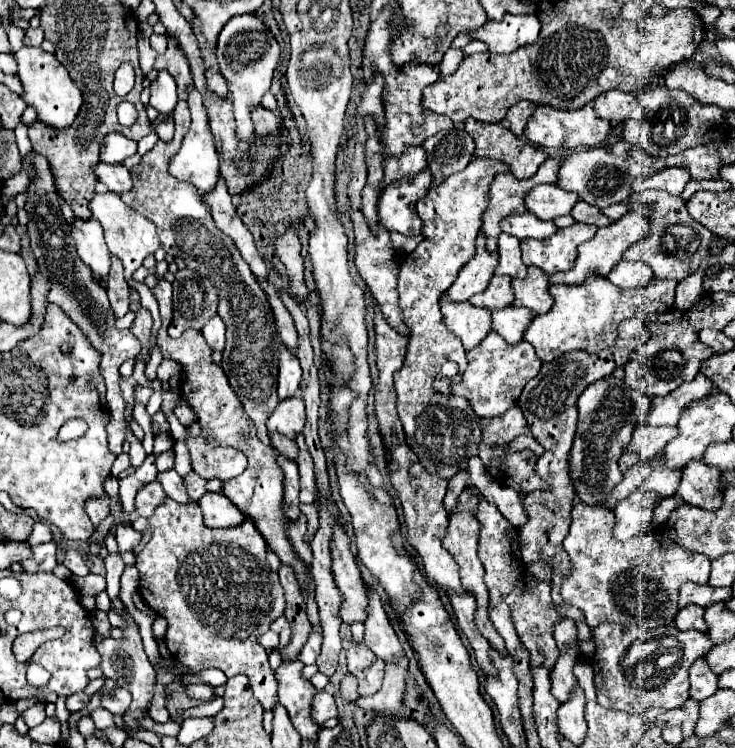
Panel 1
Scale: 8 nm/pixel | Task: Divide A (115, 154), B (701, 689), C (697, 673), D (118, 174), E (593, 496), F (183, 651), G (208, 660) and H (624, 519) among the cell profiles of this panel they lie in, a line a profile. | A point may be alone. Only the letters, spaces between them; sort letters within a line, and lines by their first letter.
A
B C
D
E
F G
H

